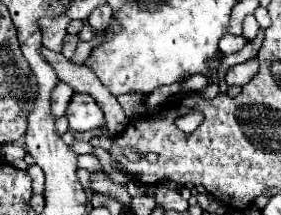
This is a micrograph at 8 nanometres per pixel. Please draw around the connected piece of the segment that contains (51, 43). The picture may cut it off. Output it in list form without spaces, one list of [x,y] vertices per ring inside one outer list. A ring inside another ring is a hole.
[[[43,17],[39,21],[39,29],[43,33],[43,47],[51,49],[51,51],[61,51],[61,43],[63,37],[67,35],[67,25],[69,25],[69,17]]]

